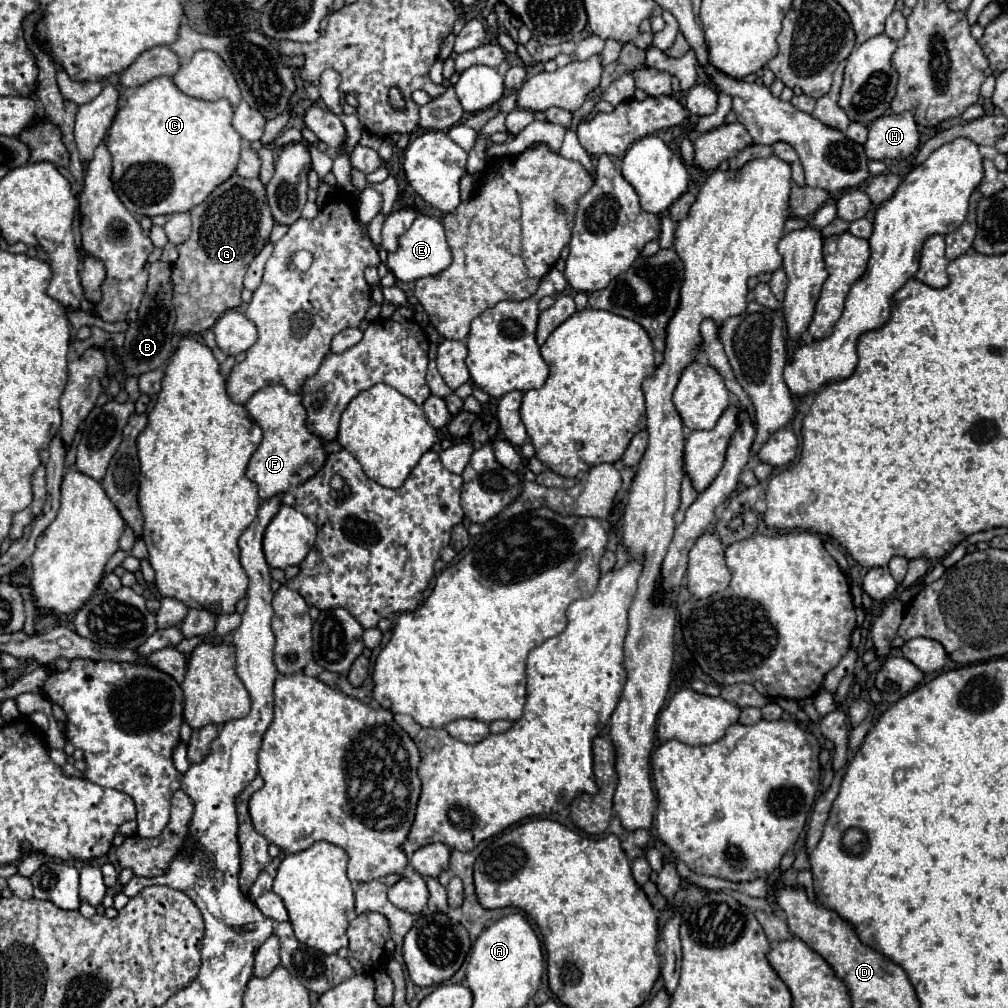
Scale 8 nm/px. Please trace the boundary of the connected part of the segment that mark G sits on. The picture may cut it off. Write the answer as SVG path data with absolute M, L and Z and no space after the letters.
M236 174L230 176L226 182L222 182L202 204L194 206L190 210L190 216L192 216L192 234L186 242L178 246L178 260L172 264L172 304L178 316L174 332L178 336L202 334L210 330L224 312L242 306L240 292L242 292L244 272L250 260L266 244L274 226L274 218L266 204L264 184L258 178L246 180Z

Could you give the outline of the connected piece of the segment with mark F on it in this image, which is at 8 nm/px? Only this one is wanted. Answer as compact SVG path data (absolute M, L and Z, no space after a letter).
M266 386L246 402L246 410L252 420L264 430L264 438L246 468L246 476L248 480L258 484L262 500L286 492L290 486L306 482L310 476L314 476L314 472L318 472L318 468L322 468L326 452L322 448L322 442L312 432L308 432L304 424L306 410L298 394L290 394L282 386Z

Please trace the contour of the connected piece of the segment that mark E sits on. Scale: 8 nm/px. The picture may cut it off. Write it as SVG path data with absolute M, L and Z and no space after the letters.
M420 214L412 222L412 226L400 236L398 250L396 252L388 252L386 266L394 274L396 280L412 282L412 280L418 280L418 278L424 278L424 276L440 274L442 270L446 270L450 266L450 260L452 260L452 256L450 256L450 248L446 244L446 234L444 234L442 222L432 218L432 216Z

